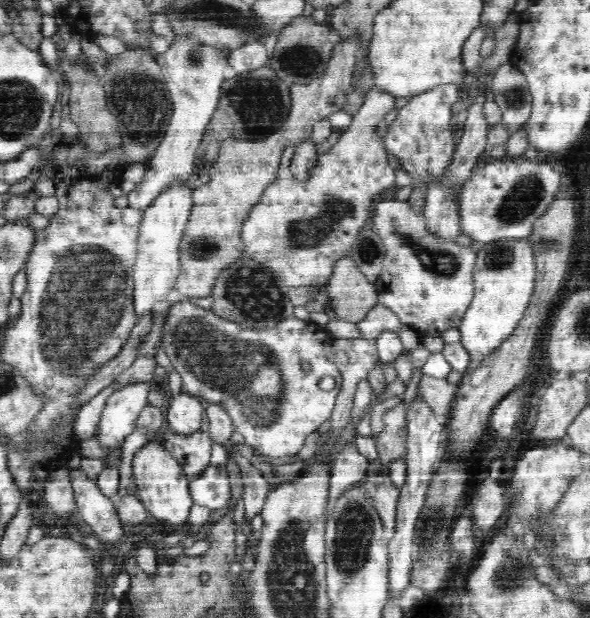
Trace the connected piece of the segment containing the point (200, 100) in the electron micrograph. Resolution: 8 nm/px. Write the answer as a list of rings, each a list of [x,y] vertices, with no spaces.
[[[183,33],[177,35],[170,48],[162,55],[155,55],[161,66],[164,81],[170,91],[173,102],[173,113],[163,142],[157,147],[150,160],[151,171],[148,171],[137,184],[134,191],[128,194],[129,206],[147,207],[164,189],[165,183],[171,183],[176,177],[188,177],[195,171],[194,161],[203,132],[217,109],[225,79],[225,69],[229,67],[227,52],[223,49],[201,43],[194,35]]]

